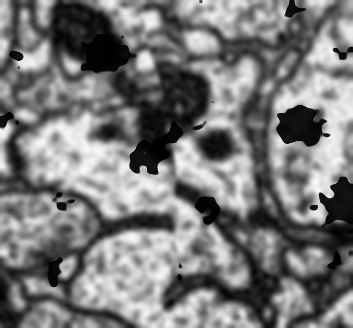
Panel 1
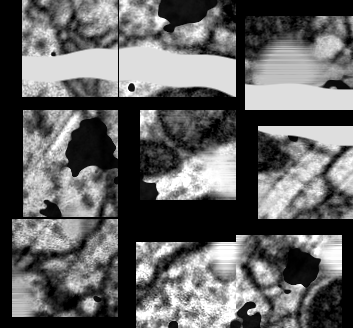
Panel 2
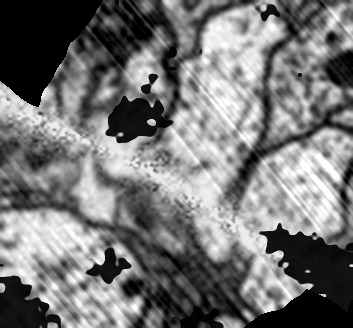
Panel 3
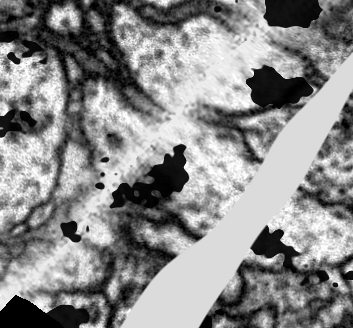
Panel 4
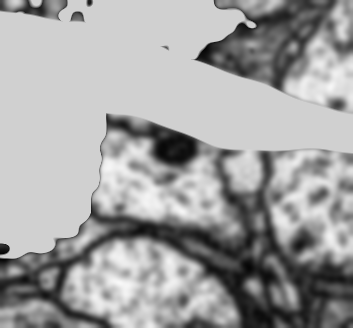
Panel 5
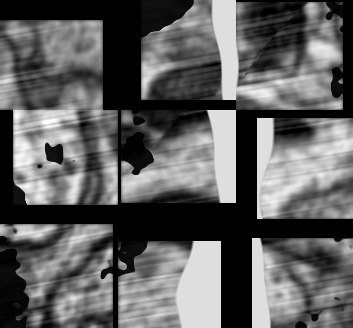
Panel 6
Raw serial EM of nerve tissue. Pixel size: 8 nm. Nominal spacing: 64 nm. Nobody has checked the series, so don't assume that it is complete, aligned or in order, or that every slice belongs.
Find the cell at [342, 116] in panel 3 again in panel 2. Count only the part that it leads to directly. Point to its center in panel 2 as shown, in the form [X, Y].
[266, 274]

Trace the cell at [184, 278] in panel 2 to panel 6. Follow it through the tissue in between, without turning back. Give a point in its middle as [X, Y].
[128, 293]

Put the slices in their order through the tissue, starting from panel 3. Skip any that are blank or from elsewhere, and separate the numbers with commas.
3, 5, 4, 1, 6, 2

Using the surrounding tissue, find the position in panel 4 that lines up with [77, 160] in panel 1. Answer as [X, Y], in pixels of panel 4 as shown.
[289, 218]

